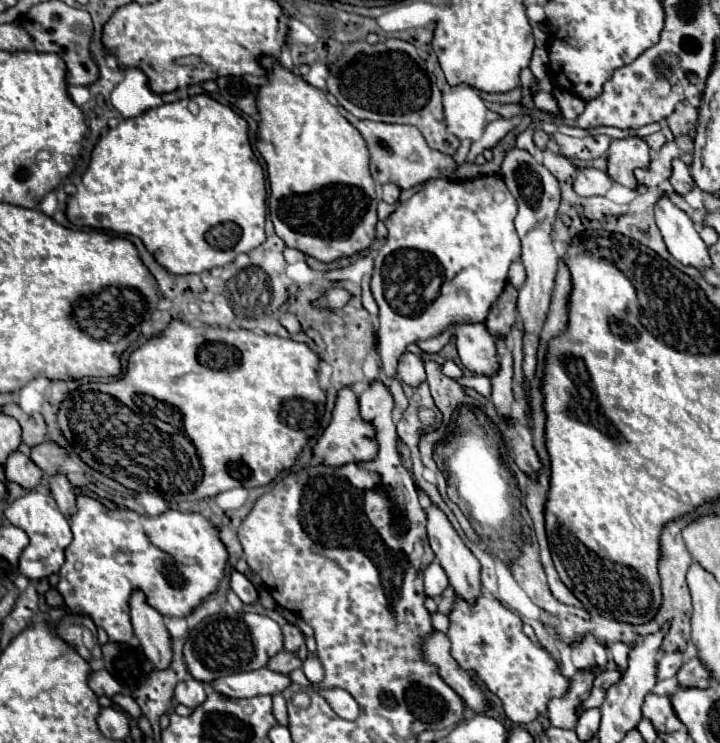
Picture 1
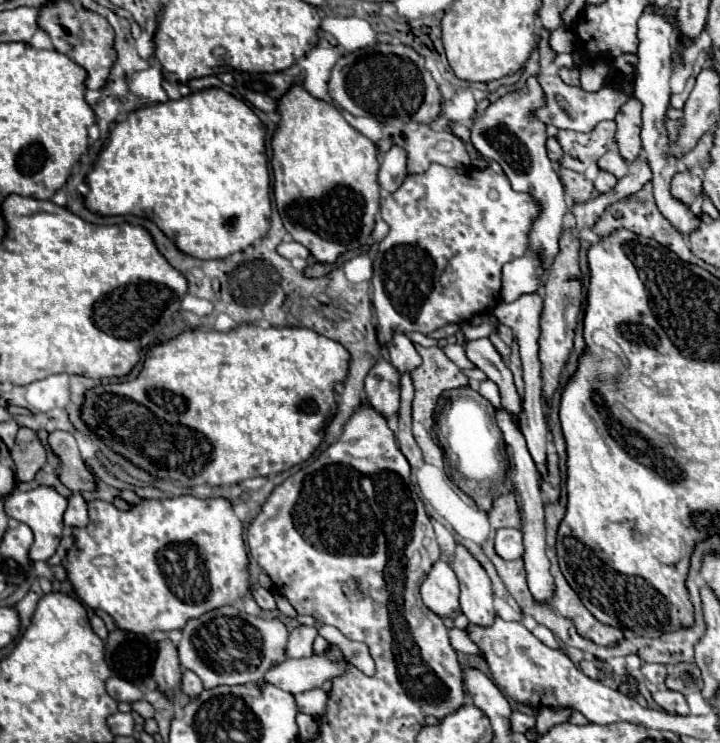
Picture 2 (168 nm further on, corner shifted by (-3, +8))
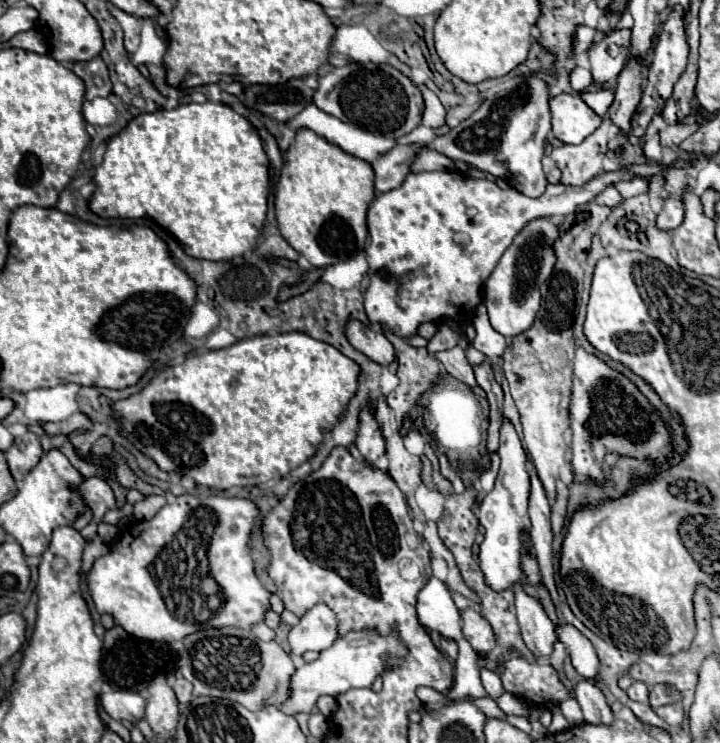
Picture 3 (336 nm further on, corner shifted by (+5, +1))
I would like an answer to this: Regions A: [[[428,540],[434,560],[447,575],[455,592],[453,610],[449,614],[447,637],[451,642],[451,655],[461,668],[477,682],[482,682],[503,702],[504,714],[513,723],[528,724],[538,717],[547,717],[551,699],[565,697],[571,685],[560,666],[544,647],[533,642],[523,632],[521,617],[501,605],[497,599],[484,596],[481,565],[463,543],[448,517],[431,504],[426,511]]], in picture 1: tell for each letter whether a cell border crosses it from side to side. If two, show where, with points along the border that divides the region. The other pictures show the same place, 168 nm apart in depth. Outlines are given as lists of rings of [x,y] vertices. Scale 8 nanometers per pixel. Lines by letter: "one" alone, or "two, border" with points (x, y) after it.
A: two, border (456, 596), (468, 604), (472, 604), (481, 595), (483, 596)

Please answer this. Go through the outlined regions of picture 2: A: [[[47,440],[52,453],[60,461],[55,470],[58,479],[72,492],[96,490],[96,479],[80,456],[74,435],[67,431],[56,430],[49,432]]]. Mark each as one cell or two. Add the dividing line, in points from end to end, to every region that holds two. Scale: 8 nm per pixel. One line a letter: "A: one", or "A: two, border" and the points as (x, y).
A: one

